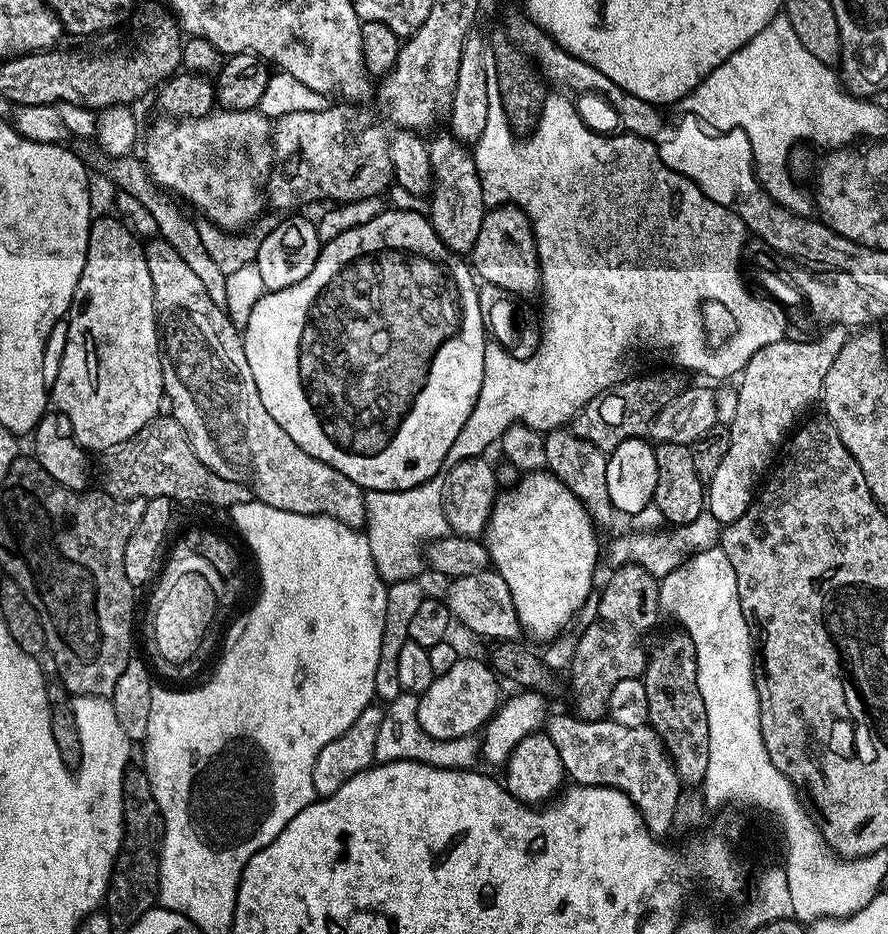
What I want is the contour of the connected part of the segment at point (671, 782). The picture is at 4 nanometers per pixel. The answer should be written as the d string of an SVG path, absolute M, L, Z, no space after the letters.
M575 715L547 717L546 731L550 742L558 749L562 757L562 766L567 779L572 784L585 784L586 786L610 786L622 790L632 800L632 805L640 811L644 825L653 836L660 838L668 827L674 824L674 806L677 806L679 792L682 789L680 775L672 765L672 757L668 749L660 741L660 735L648 724L642 726L618 726L610 718L599 720L582 720Z

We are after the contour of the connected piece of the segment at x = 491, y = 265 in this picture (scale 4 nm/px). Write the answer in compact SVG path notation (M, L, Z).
M500 204L485 213L478 239L470 253L470 262L477 277L484 282L496 284L512 295L522 298L540 288L540 260L537 258L536 239L529 218L516 205Z

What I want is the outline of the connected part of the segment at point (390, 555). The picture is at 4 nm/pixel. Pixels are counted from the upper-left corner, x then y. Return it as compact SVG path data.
M439 479L427 480L410 490L365 491L364 515L368 545L374 566L385 585L417 579L421 575L419 572L425 571L426 556L422 549L450 532L445 501L445 485Z

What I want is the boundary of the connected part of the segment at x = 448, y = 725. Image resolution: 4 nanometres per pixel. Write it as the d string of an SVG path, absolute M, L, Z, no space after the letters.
M462 658L446 674L435 677L419 697L418 722L435 740L453 740L479 733L496 714L502 703L497 673L482 659Z

